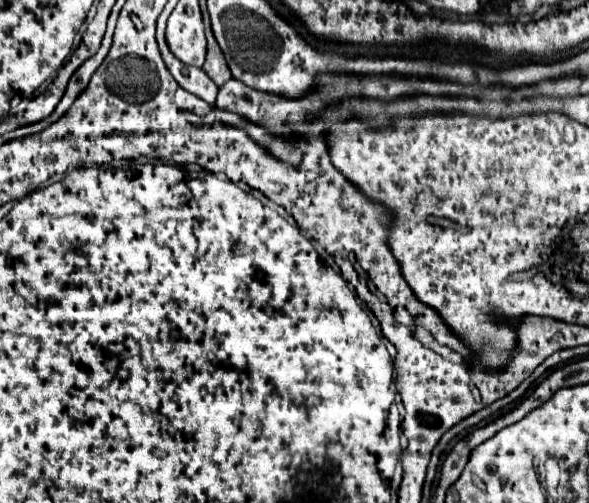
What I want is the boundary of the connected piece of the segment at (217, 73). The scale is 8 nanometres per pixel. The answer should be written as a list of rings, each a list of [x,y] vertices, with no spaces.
[[[206,24],[206,40],[208,40],[208,54],[206,54],[206,62],[202,66],[202,70],[216,82],[216,86],[222,86],[226,80],[232,78],[228,64],[224,60],[224,54],[218,46],[218,42],[214,40],[214,34],[210,30],[210,24]]]

